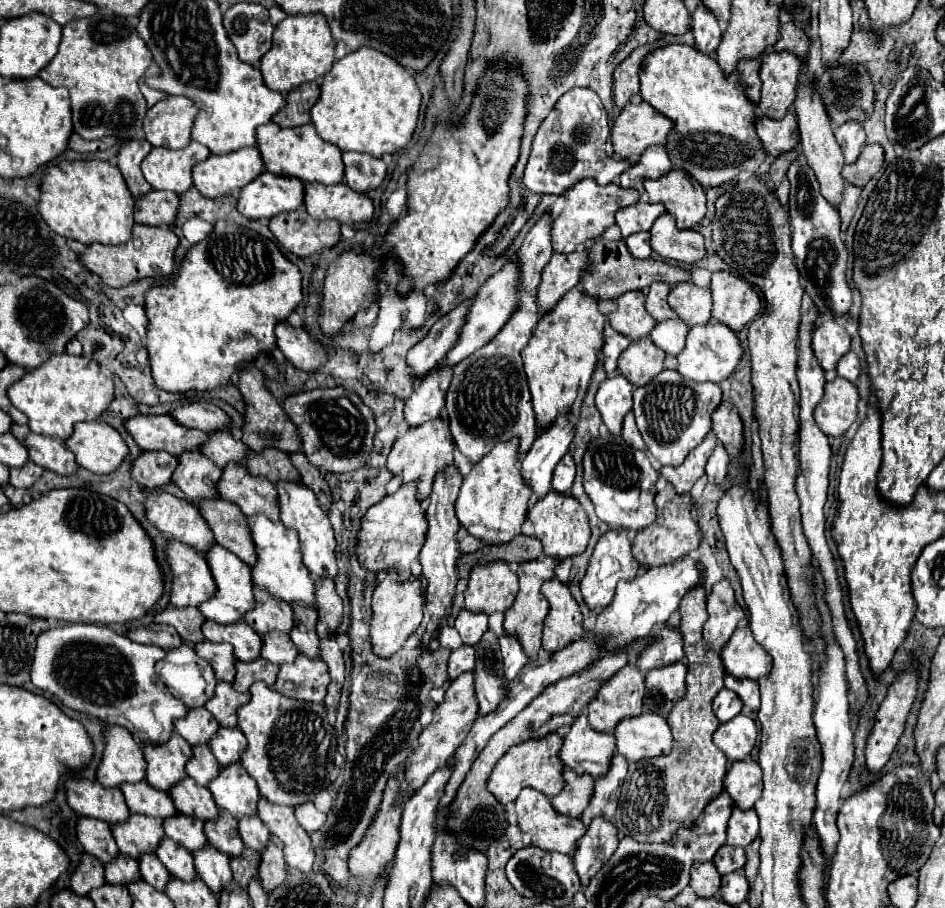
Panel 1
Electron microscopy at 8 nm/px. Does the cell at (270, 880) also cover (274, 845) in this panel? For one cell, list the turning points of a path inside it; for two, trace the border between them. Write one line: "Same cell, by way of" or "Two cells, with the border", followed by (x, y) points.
Same cell, by way of (279, 864)

